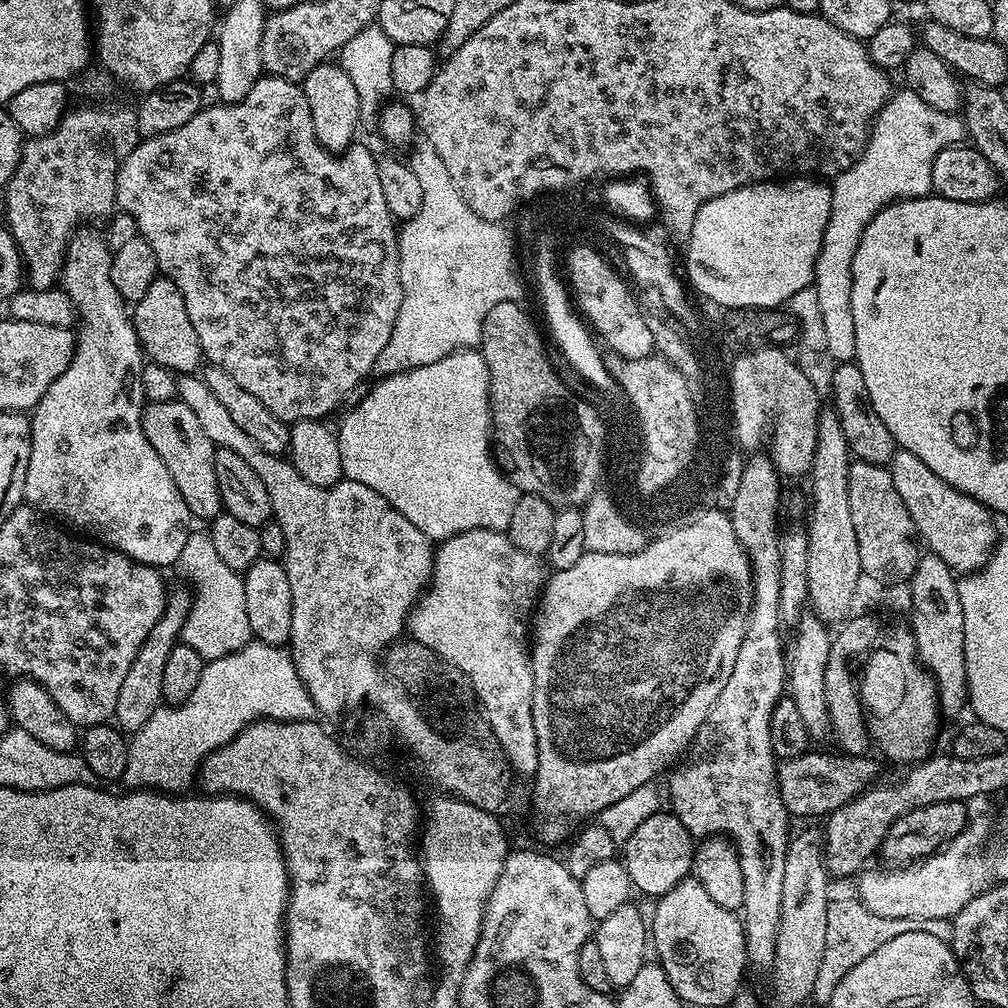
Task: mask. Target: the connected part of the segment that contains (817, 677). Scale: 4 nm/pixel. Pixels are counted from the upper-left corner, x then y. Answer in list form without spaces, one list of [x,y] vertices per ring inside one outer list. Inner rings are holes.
[[[805,610],[800,613],[800,621],[794,625],[796,642],[791,643],[790,655],[787,657],[788,678],[787,687],[790,696],[798,706],[803,725],[809,732],[811,739],[818,742],[823,736],[829,735],[828,703],[826,702],[826,674],[830,662],[830,650],[834,647],[834,640],[828,633],[829,625],[816,617],[815,612]]]

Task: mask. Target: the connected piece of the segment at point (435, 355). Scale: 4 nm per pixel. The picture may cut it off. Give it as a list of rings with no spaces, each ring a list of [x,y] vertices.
[[[417,139],[410,150],[412,173],[418,182],[422,182],[422,206],[414,218],[403,221],[398,228],[399,278],[403,300],[391,340],[386,344],[386,350],[378,354],[372,367],[370,374],[376,380],[432,365],[452,352],[479,347],[486,315],[499,302],[519,301],[522,294],[522,280],[515,264],[518,252],[513,237],[508,237],[504,229],[505,225],[482,218],[470,210],[464,195],[456,189],[454,178],[450,178],[450,170],[446,170],[442,158],[438,158],[434,146],[430,146],[427,140]]]

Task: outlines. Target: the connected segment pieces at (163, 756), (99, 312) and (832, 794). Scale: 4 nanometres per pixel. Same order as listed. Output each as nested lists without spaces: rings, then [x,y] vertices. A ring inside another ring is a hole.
[[[250,642],[234,654],[205,663],[202,678],[194,686],[194,694],[182,704],[161,706],[150,714],[146,726],[131,733],[126,754],[126,774],[122,781],[128,790],[151,790],[165,794],[180,794],[197,779],[204,759],[214,750],[236,739],[238,733],[258,720],[310,720],[317,715],[316,704],[310,698],[291,655],[274,644]]]
[[[88,226],[81,227],[73,232],[72,239],[68,241],[68,250],[64,257],[64,267],[62,269],[62,287],[65,294],[70,298],[72,305],[75,306],[78,317],[78,331],[75,333],[76,352],[72,355],[70,366],[66,366],[64,373],[52,383],[50,390],[46,390],[46,394],[42,394],[42,398],[36,403],[36,407],[31,409],[32,445],[30,446],[30,462],[26,470],[24,498],[31,507],[41,513],[49,512],[50,515],[57,516],[58,519],[65,520],[66,523],[73,524],[76,528],[89,528],[90,531],[97,532],[100,535],[97,536],[99,543],[126,554],[131,560],[164,570],[167,569],[167,564],[169,566],[175,565],[178,554],[182,554],[182,546],[186,546],[186,538],[193,527],[194,517],[192,511],[186,506],[182,494],[178,494],[178,486],[174,482],[174,478],[170,478],[170,470],[166,470],[166,466],[162,462],[162,458],[158,458],[154,446],[150,446],[150,442],[146,442],[146,434],[142,430],[142,414],[146,407],[146,401],[140,375],[144,369],[146,357],[132,325],[129,305],[118,294],[118,289],[114,286],[114,278],[110,278],[112,253],[113,249],[108,247],[103,235],[99,231],[91,232]]]
[[[809,750],[804,752],[798,757],[790,757],[788,760],[781,759],[779,761],[778,767],[776,769],[776,788],[780,791],[780,797],[782,802],[786,806],[786,810],[793,817],[796,816],[820,816],[820,818],[827,817],[828,813],[838,810],[838,806],[842,806],[846,802],[850,802],[855,796],[861,796],[864,792],[868,791],[869,788],[873,787],[877,783],[880,768],[871,760],[871,755],[865,754],[862,756],[850,756],[847,754],[835,754],[836,756],[831,756],[828,752],[815,752],[815,750]]]

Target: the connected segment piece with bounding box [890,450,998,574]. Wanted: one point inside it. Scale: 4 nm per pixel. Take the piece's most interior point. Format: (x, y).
(958, 529)

